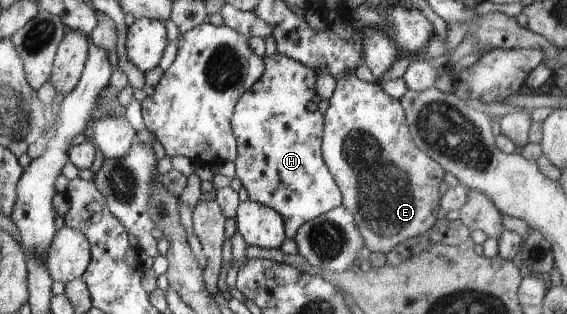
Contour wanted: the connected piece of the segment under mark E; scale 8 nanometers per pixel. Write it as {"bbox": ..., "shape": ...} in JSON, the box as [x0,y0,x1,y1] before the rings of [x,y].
{"bbox":[321,74,445,255],"shape":[[[350,74],[336,82],[334,94],[324,112],[321,146],[324,163],[342,192],[342,205],[348,208],[364,244],[374,253],[387,255],[404,240],[416,238],[436,224],[440,209],[440,184],[445,171],[414,144],[400,100],[388,96],[378,82],[368,83]]]}

